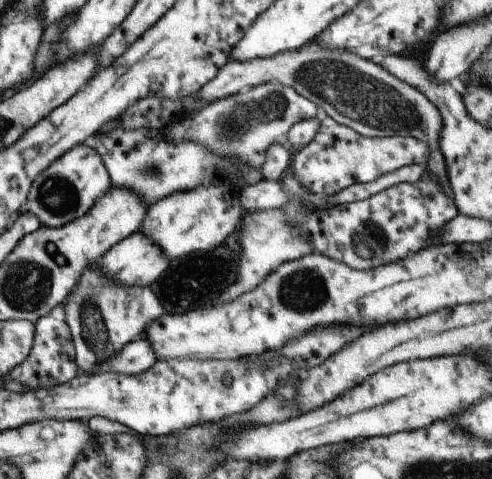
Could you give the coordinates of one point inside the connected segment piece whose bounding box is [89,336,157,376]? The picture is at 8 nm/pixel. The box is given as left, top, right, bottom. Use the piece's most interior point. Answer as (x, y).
(137, 356)

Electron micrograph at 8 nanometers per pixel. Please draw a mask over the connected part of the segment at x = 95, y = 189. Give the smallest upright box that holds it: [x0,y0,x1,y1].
[25,141,110,228]

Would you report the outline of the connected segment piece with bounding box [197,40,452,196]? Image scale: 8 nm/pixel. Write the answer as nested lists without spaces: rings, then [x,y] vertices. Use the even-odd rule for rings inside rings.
[[[314,40],[296,50],[288,50],[270,58],[252,58],[246,62],[229,61],[220,69],[216,78],[197,92],[198,100],[200,103],[214,102],[267,82],[279,82],[282,86],[296,90],[300,96],[316,103],[321,116],[330,117],[361,136],[403,136],[422,140],[430,148],[430,160],[426,165],[428,170],[436,174],[442,192],[452,196],[446,162],[438,144],[438,136],[442,130],[442,116],[438,108],[416,87],[398,80],[379,63],[360,58],[348,50],[322,48]]]

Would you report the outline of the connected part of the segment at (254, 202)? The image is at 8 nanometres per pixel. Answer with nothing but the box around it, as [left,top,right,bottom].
[237,178,290,212]

